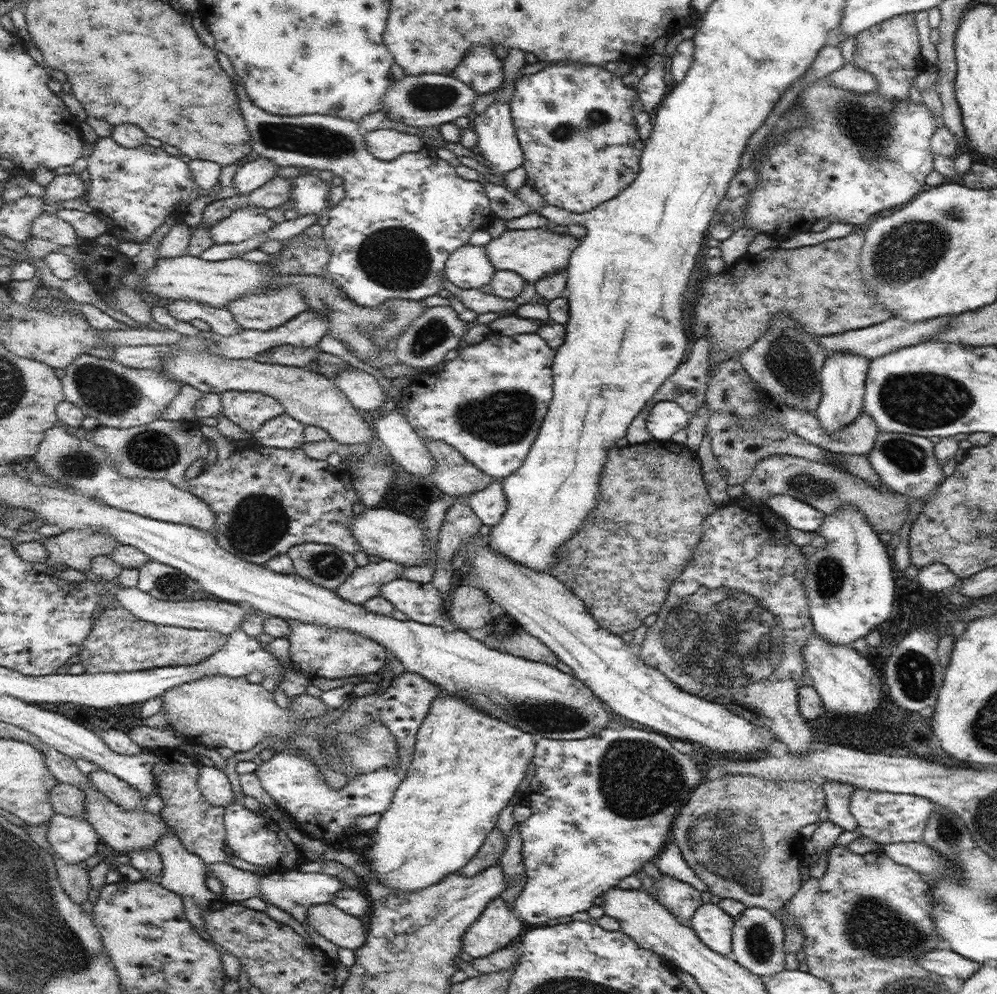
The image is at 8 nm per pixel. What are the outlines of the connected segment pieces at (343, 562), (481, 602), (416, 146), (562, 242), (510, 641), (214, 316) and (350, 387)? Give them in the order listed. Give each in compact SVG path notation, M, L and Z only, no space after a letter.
M299 544L289 548L293 572L317 586L337 590L357 568L351 554L331 544Z
M459 586L451 594L451 620L459 626L459 630L469 628L487 628L495 624L495 604L487 598L483 590L477 586Z
M379 126L379 130L365 132L365 146L369 154L379 160L395 160L405 152L423 150L425 142L419 136L405 134L403 130L391 130Z
M551 226L547 228L535 228L535 230L505 230L499 238L493 238L487 246L487 258L495 270L505 272L517 272L525 282L535 284L537 280L545 280L545 276L553 276L555 272L565 272L569 264L569 256L575 248L579 248L581 240L575 240L567 234L567 230L559 230L559 234L551 232Z
M519 632L511 638L497 638L495 634L487 634L483 640L485 646L497 650L497 652L505 652L517 658L525 658L529 662L539 662L539 664L547 664L547 666L557 666L557 658L553 656L553 652L549 652L549 648L537 640L535 636L527 634L527 632Z
M185 298L173 300L167 304L167 312L171 318L187 324L191 320L201 320L211 328L213 334L219 334L219 336L235 336L243 330L227 310L211 308L209 304L197 302L197 300L185 300Z
M343 368L333 382L361 414L369 414L387 400L377 380L357 368Z

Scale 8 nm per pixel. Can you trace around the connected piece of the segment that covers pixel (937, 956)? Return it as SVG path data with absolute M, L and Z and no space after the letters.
M935 948L931 950L929 954L923 954L917 958L917 962L931 974L935 976L955 976L955 978L971 978L979 968L981 964L975 962L975 960L967 960L965 956L959 956L957 952L949 950L949 948Z

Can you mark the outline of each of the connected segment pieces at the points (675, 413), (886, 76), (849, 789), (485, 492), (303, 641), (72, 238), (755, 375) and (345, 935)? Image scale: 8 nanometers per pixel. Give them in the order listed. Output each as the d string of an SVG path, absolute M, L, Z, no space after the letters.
M657 402L651 412L645 414L645 426L653 440L669 440L677 430L689 424L689 414L677 402Z
M915 14L895 16L855 36L853 64L875 76L877 80L875 92L879 96L893 98L893 100L905 100L909 96L909 88L915 84L915 78L919 78L919 74L927 68L927 62L919 54L917 28L913 20L915 20Z
M827 780L821 784L823 796L825 796L825 808L829 814L829 820L845 830L857 830L857 822L853 814L849 812L849 798L853 796L853 786L837 780Z
M493 480L489 488L483 488L481 492L473 492L471 496L467 496L465 502L469 504L469 508L477 514L477 518L485 526L499 524L499 520L503 518L503 514L507 510L507 498L503 494L503 482Z
M287 620L291 634L285 636L289 640L289 658L291 664L301 676L307 676L309 680L321 676L325 680L341 680L347 676L367 676L367 674L377 674L387 656L387 648L381 644L349 630L339 630L339 628L325 628L317 624L305 624L299 620Z
M45 212L33 224L33 238L53 240L61 248L65 248L65 246L77 246L77 242L79 242L81 236L77 234L77 230L69 222L57 218L57 214L53 216L53 214Z
M785 312L773 314L769 320L767 332L751 344L751 348L743 350L737 360L743 370L751 376L751 380L765 390L769 396L779 396L783 404L797 410L817 410L821 400L821 368L825 364L825 354L819 344L819 336L813 336L803 330L793 318Z
M333 902L311 906L307 910L307 924L317 932L317 936L323 936L337 948L349 948L355 952L367 940L363 922L357 916L339 910Z

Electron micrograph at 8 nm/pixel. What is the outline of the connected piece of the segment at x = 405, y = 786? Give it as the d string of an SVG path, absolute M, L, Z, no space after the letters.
M447 694L441 696L443 700L435 698L431 702L427 716L417 730L415 752L405 778L395 790L387 812L383 812L375 824L369 850L365 848L363 852L365 864L375 872L373 876L377 882L391 890L423 890L469 864L483 846L487 834L495 828L499 812L507 806L515 792L519 792L527 764L533 760L535 742L531 734L493 720L487 712L461 698Z

